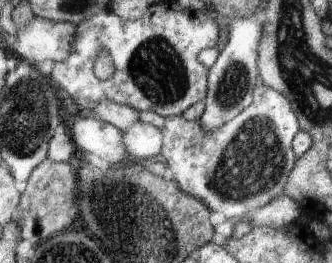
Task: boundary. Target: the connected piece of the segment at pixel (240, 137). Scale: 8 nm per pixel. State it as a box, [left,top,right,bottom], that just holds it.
[160,83,302,220]

